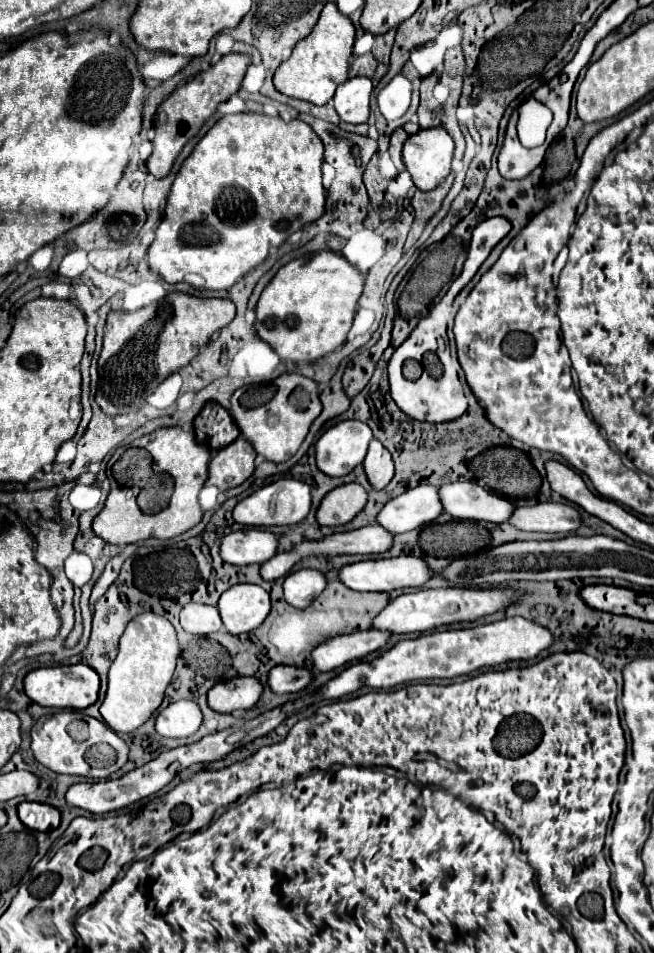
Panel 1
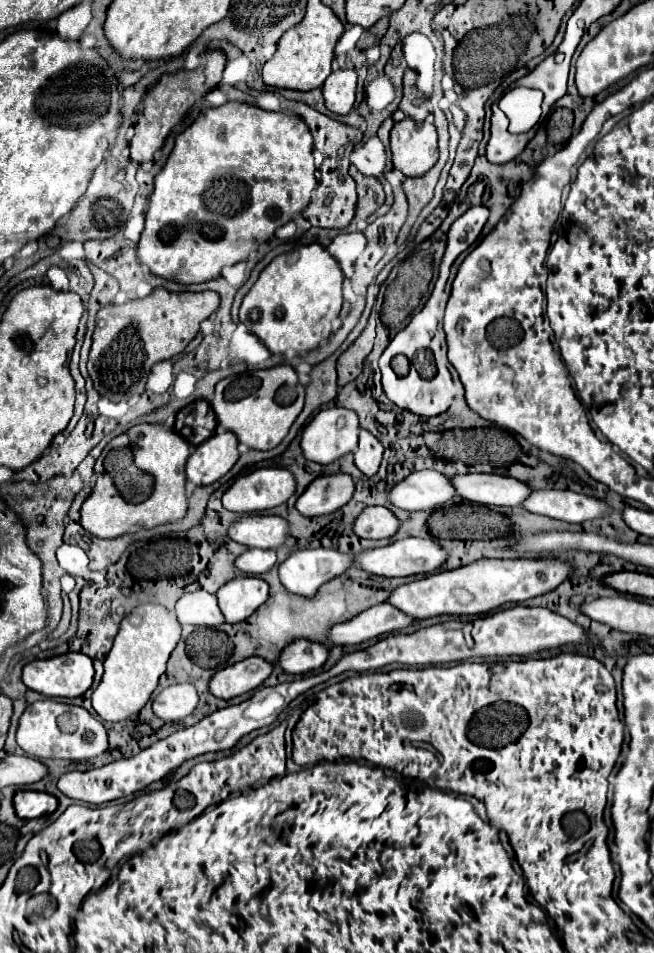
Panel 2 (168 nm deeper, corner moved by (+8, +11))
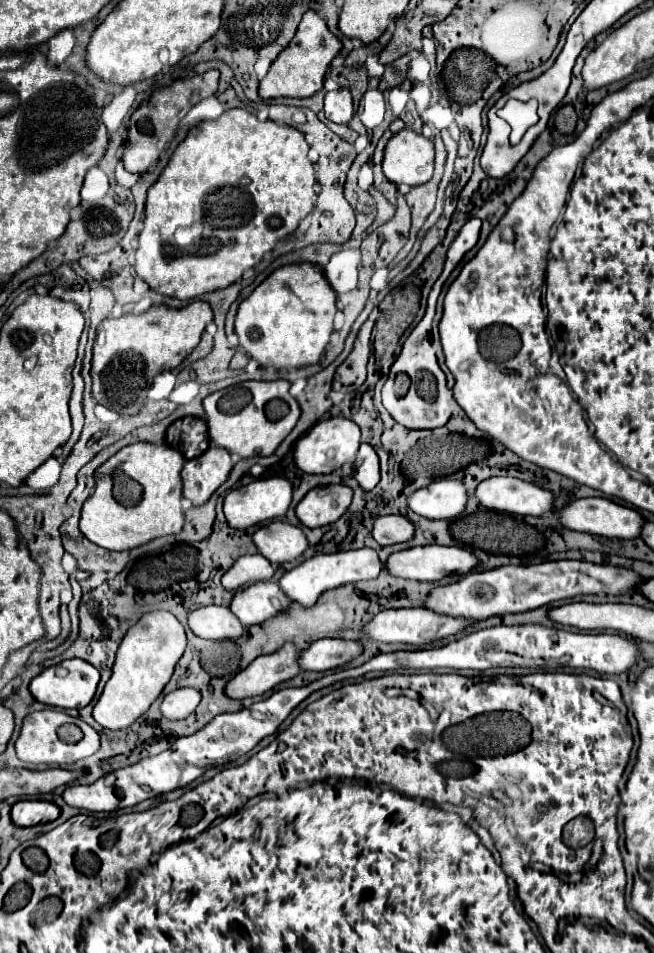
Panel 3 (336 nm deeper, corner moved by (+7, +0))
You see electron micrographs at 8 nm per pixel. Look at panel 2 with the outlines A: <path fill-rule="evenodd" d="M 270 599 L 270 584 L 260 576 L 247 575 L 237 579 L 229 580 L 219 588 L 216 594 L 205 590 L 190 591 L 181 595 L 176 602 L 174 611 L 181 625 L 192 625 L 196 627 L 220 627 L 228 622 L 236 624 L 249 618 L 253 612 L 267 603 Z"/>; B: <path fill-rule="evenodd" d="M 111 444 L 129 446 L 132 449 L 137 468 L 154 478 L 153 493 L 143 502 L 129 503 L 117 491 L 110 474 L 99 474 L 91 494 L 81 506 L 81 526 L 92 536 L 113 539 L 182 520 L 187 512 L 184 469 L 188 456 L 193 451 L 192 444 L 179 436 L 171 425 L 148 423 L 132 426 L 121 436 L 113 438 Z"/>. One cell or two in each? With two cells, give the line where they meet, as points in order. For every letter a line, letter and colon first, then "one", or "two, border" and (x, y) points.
A: two, border (216, 594), (218, 607), (226, 621)
B: one

